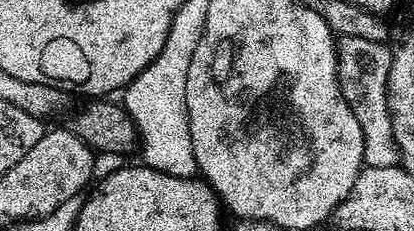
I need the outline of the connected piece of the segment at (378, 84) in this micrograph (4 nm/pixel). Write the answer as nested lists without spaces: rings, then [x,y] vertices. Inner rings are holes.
[[[345,36],[337,42],[337,79],[341,94],[355,112],[365,137],[365,166],[387,168],[398,165],[397,145],[393,143],[393,121],[389,115],[389,73],[393,50],[384,42]]]

